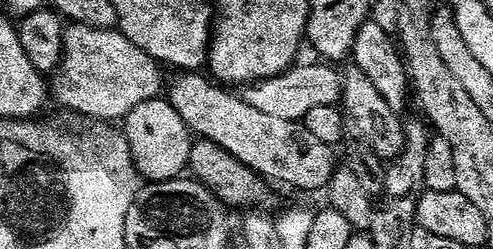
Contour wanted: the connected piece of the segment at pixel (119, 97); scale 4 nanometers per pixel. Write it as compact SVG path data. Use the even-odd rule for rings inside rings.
M74 23L62 34L62 63L52 77L52 97L64 108L98 121L94 123L121 122L140 103L163 96L162 72L159 61L140 51L117 28L94 29Z

